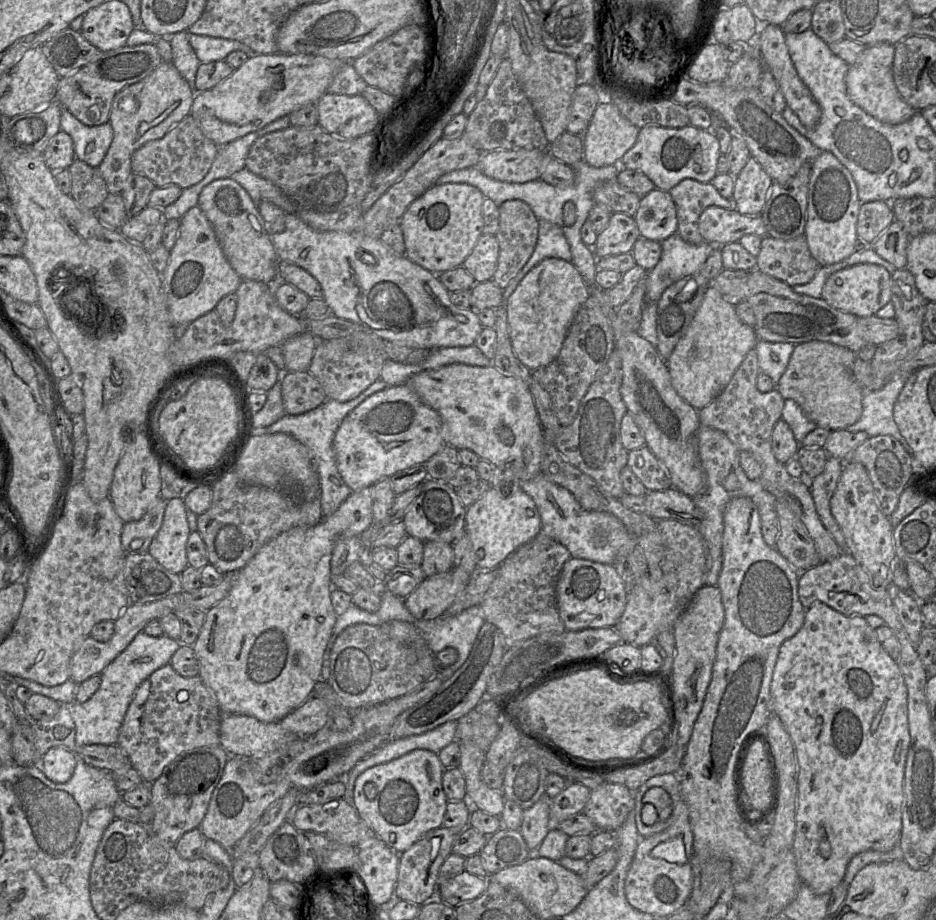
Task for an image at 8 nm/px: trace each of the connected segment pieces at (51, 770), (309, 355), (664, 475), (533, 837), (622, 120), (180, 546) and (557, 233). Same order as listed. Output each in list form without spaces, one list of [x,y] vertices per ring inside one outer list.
[[[64,746],[52,747],[41,757],[40,767],[51,781],[65,783],[74,773],[76,754]]]
[[[303,332],[286,340],[281,345],[286,372],[308,371],[318,342],[310,332]]]
[[[643,446],[630,451],[627,465],[642,482],[647,491],[671,488],[671,479],[667,469],[659,462],[650,448]]]
[[[546,793],[530,808],[523,810],[520,833],[534,852],[551,829],[550,800]]]
[[[601,101],[583,136],[583,160],[598,168],[619,164],[639,131],[612,102]]]
[[[171,499],[147,553],[170,572],[180,574],[188,566],[186,542],[190,533],[184,500]]]
[[[539,220],[538,239],[535,249],[525,266],[503,290],[504,304],[507,303],[507,300],[516,290],[525,275],[546,258],[558,258],[568,262],[572,261],[570,247],[561,227],[545,220]]]

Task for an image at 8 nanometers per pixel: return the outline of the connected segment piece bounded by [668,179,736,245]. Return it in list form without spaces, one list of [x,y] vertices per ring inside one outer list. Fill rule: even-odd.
[[[684,179],[668,191],[674,201],[677,216],[677,234],[687,243],[699,245],[704,241],[698,230],[702,212],[710,206],[734,210],[731,199],[723,198],[709,183]]]

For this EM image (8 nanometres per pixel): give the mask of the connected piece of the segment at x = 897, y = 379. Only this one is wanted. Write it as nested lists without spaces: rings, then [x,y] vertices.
[[[893,375],[882,388],[863,391],[861,417],[847,429],[852,432],[865,431],[869,437],[892,436],[912,456],[913,450],[900,433],[893,416],[894,405],[910,375]]]

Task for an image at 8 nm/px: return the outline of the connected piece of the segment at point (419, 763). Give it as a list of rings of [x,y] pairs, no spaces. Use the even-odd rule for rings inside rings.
[[[415,749],[397,759],[362,772],[354,783],[352,805],[359,817],[397,853],[403,853],[432,829],[442,827],[448,799],[442,787],[443,767],[438,754]]]

